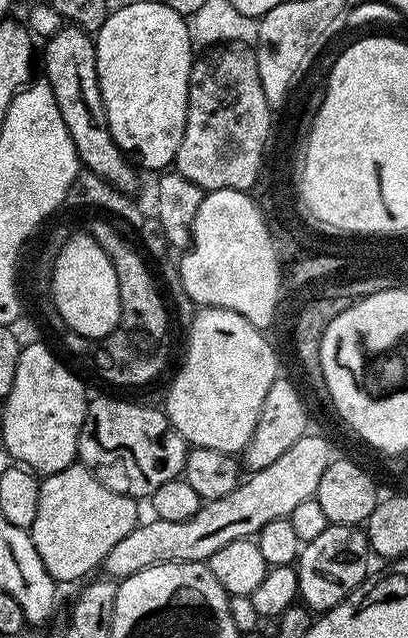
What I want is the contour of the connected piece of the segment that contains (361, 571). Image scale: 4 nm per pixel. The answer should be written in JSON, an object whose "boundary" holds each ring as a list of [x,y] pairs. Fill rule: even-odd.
{"boundary":[[[328,525],[316,539],[304,542],[295,562],[299,601],[310,614],[320,615],[343,603],[370,576],[365,556],[370,556],[369,535],[355,525]]]}

